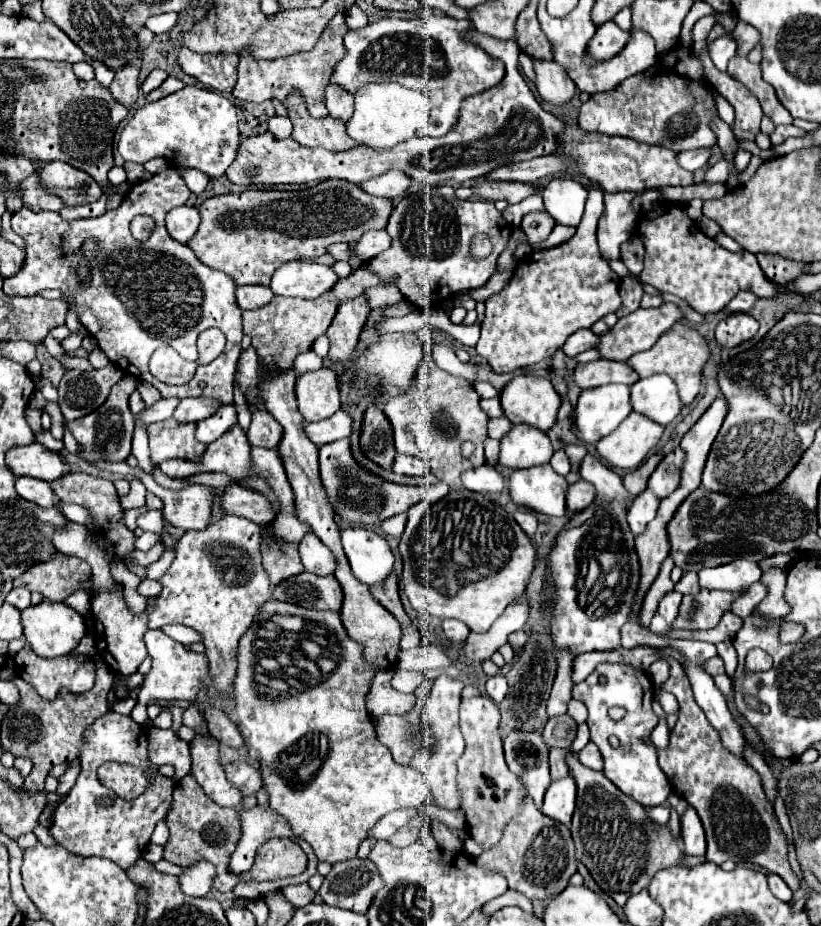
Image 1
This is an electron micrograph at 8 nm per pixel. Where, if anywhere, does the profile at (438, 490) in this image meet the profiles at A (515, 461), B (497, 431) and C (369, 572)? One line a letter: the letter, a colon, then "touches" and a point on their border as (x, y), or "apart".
A: apart
B: apart
C: touches (362, 526)

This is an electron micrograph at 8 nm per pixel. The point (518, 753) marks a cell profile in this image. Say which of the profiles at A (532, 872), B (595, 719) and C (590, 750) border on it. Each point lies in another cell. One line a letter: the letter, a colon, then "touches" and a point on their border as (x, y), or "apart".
A: touches (534, 802)
B: apart
C: apart

